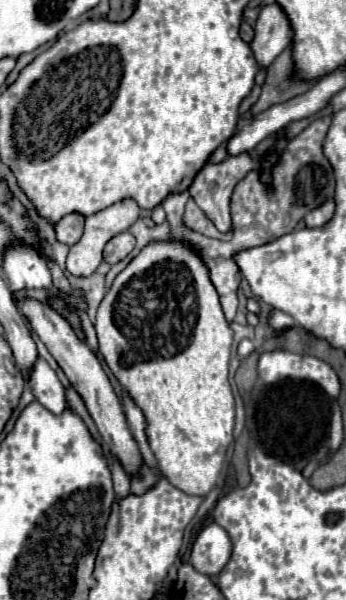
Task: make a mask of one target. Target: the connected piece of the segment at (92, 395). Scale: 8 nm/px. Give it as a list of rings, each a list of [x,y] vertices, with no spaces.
[[[23,300],[23,302],[17,302],[17,308],[29,318],[29,322],[33,326],[33,332],[37,332],[37,336],[43,340],[47,350],[53,354],[53,358],[57,360],[57,364],[61,366],[61,370],[69,378],[71,386],[83,398],[83,402],[85,402],[93,422],[97,424],[99,434],[103,436],[103,440],[107,442],[111,452],[121,460],[125,472],[135,472],[139,468],[139,464],[141,464],[141,452],[139,452],[137,442],[133,440],[133,436],[129,432],[129,426],[127,426],[121,402],[119,402],[119,398],[117,398],[117,394],[115,394],[115,390],[113,390],[105,370],[101,368],[99,360],[95,358],[95,354],[89,350],[89,346],[85,342],[81,342],[75,336],[75,332],[69,326],[69,322],[59,312],[49,308],[47,304],[35,302],[35,300]]]

